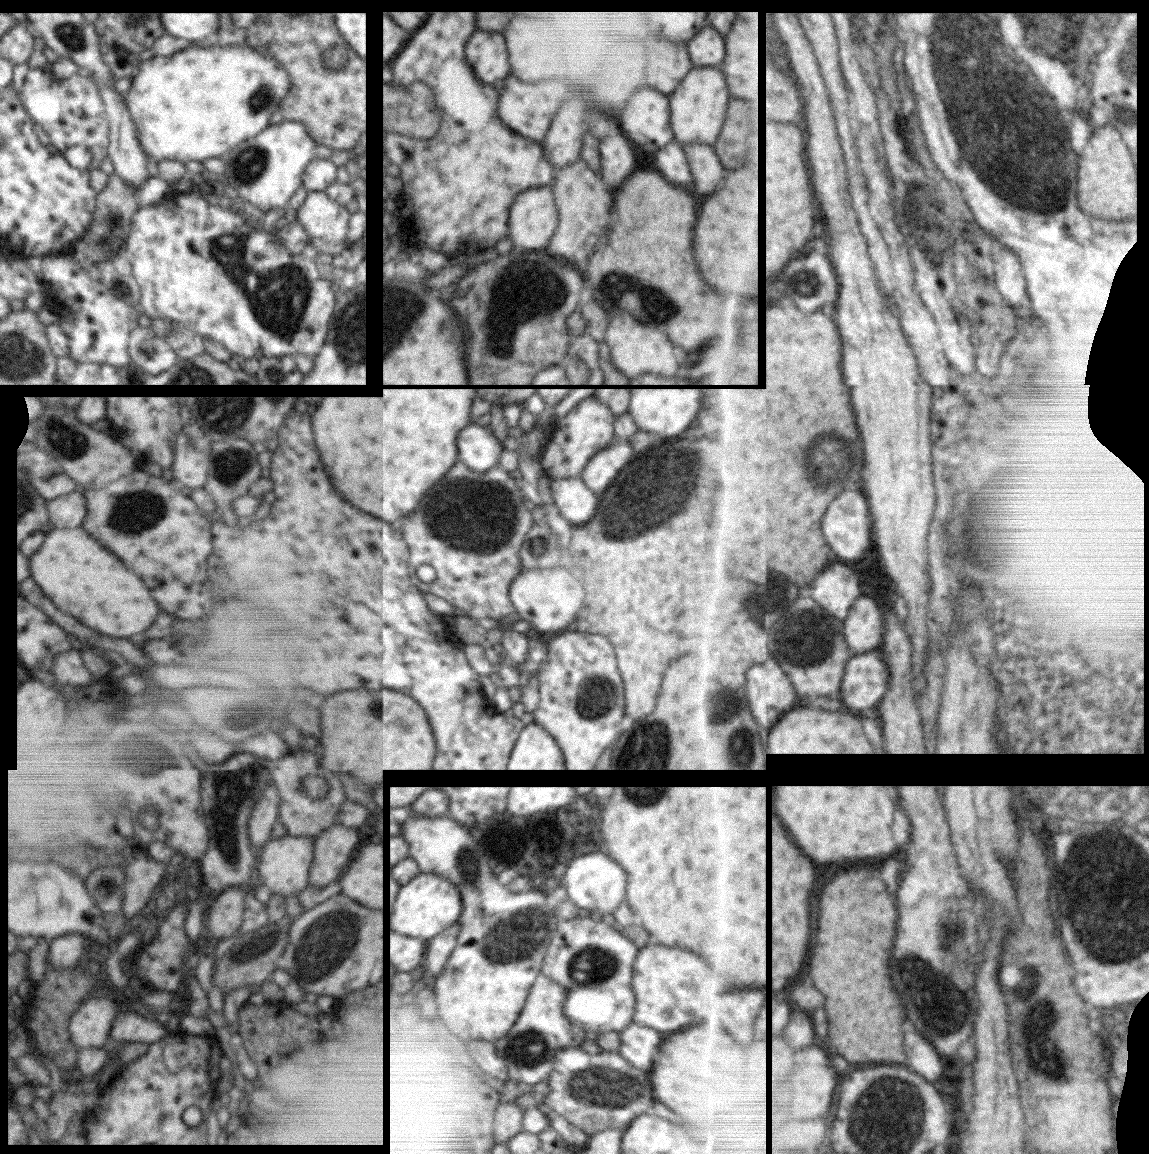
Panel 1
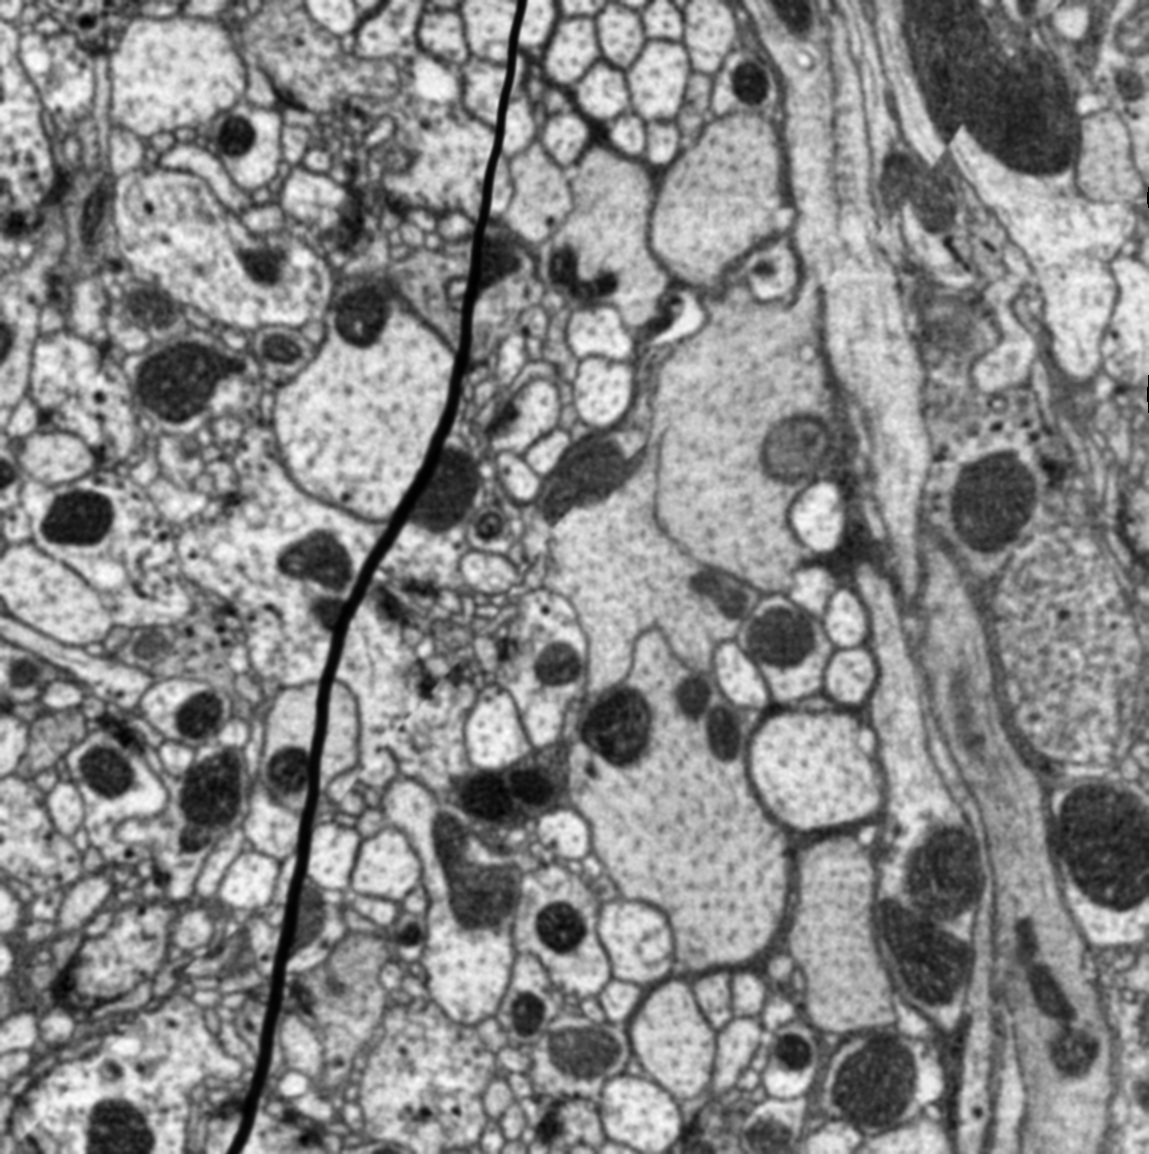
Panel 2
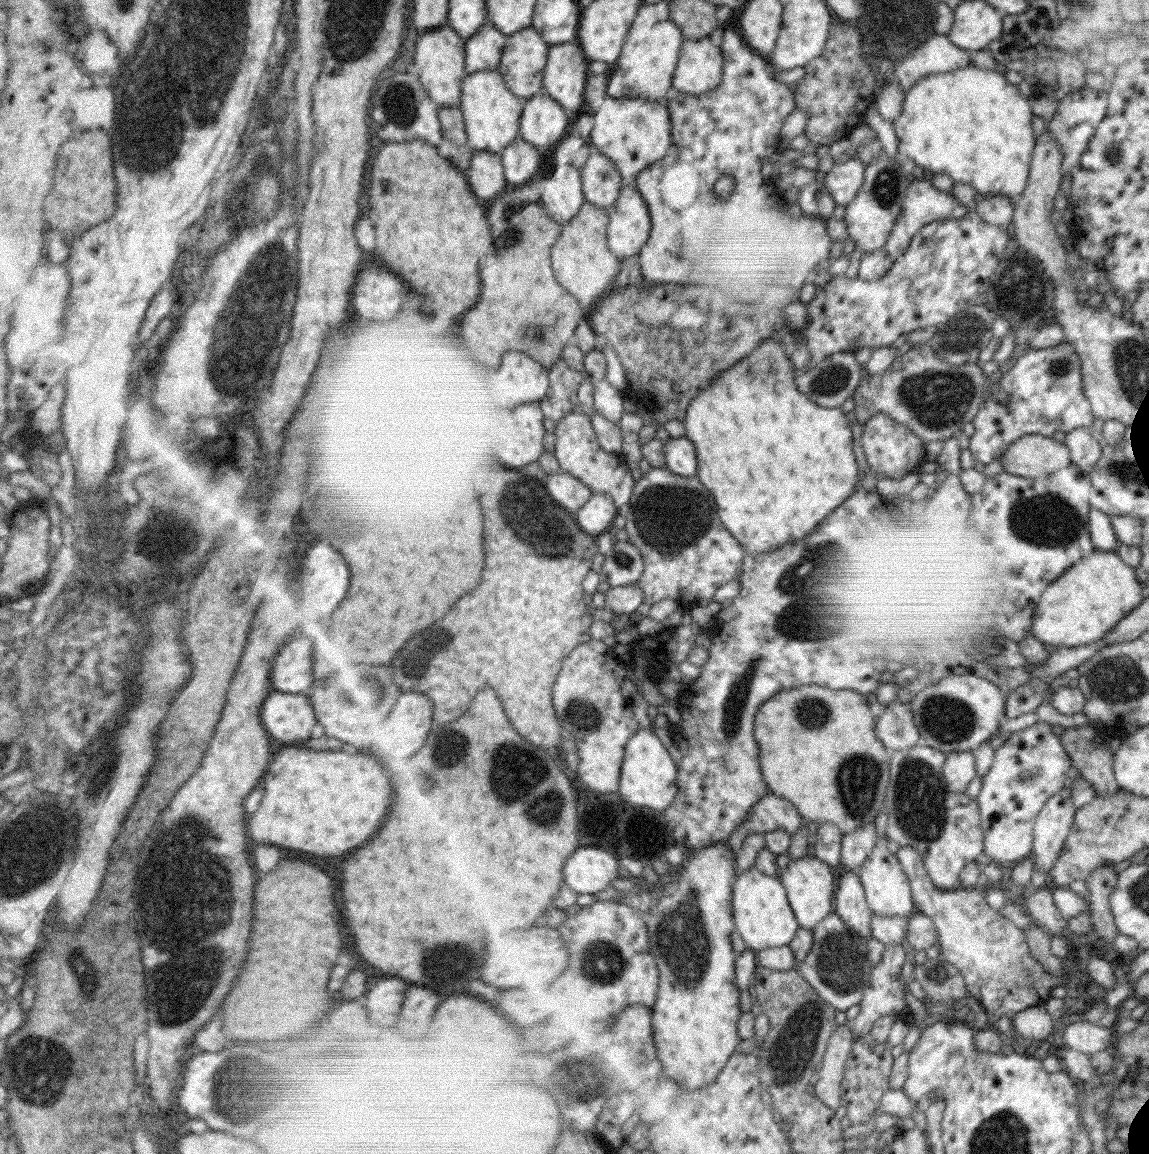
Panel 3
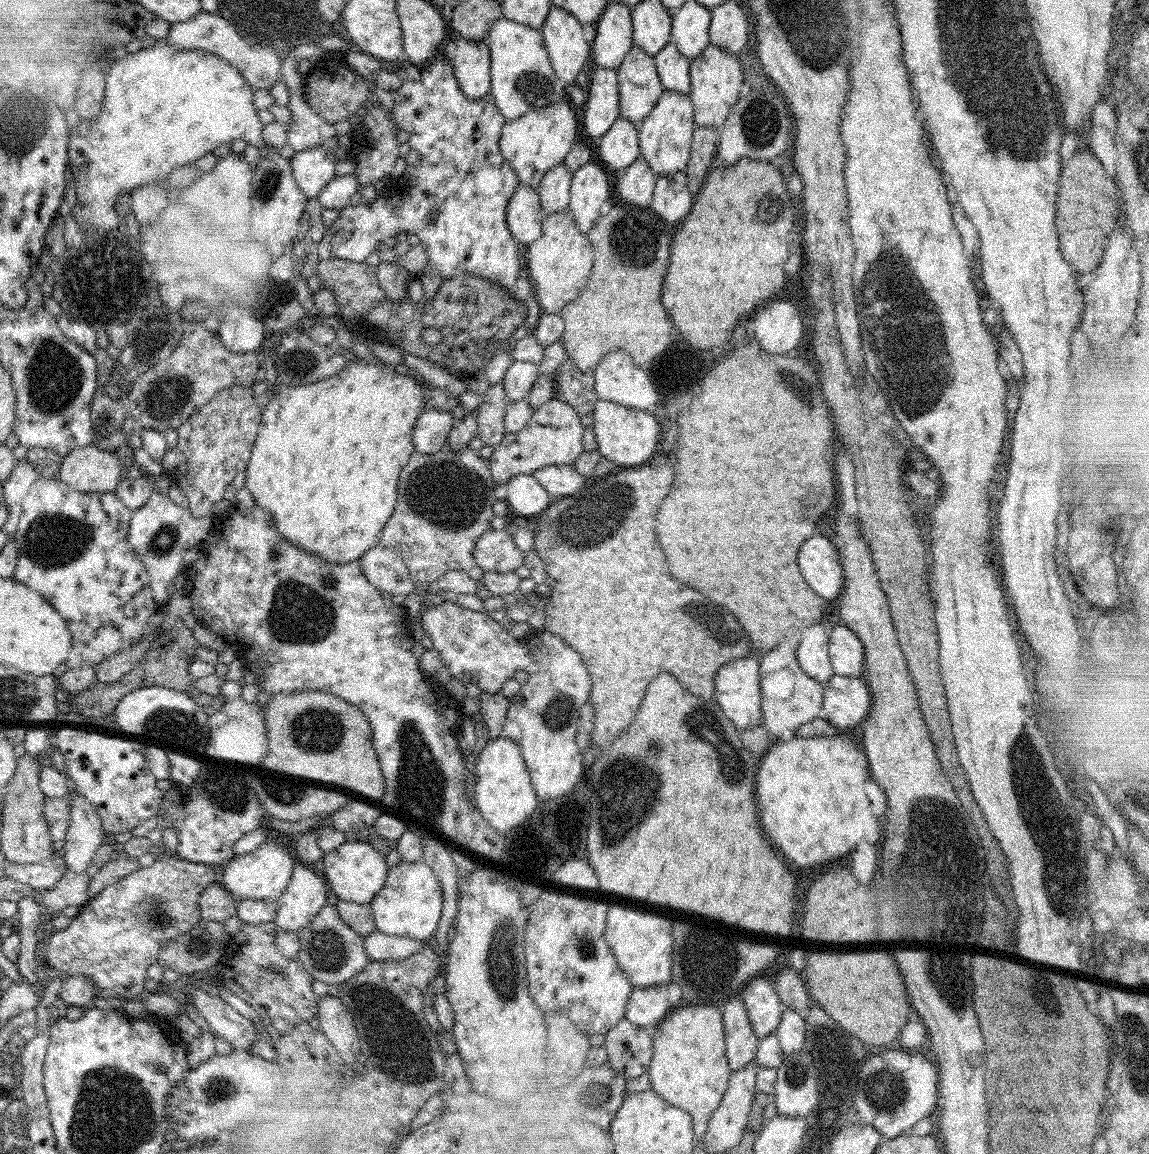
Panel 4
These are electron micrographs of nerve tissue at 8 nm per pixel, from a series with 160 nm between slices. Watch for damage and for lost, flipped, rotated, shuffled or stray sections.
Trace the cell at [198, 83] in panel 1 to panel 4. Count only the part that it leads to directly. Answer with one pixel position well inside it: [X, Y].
[168, 104]

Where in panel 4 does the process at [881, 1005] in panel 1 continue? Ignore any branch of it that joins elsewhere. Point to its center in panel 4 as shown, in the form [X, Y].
[850, 968]

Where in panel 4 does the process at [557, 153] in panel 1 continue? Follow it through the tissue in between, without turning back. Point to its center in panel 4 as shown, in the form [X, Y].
[555, 189]

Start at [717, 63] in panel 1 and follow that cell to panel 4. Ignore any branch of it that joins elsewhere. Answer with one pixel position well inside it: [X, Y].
[674, 70]

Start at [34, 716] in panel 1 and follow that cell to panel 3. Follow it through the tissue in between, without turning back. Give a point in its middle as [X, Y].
[1146, 764]

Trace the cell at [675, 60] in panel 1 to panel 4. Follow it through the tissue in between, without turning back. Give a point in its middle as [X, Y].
[638, 82]

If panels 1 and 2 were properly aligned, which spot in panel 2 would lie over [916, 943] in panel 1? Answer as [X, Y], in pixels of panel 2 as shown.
[909, 900]

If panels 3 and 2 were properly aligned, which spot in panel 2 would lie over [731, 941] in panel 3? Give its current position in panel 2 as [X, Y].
[414, 899]

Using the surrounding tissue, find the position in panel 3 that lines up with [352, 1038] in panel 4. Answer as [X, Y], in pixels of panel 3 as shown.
[829, 1056]

